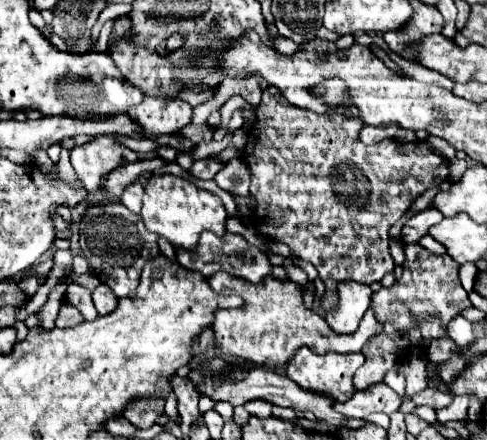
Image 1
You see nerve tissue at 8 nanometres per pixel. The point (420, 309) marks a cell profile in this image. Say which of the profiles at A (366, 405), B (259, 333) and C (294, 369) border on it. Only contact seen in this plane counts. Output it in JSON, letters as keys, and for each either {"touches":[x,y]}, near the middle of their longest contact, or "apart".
{"A":{"touches":[369,386]},"B":{"touches":[377,332]},"C":{"touches":[357,370]}}

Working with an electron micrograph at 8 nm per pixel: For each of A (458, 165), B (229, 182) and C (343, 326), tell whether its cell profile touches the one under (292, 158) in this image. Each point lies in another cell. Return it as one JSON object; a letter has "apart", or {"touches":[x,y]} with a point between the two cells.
{"A":{"touches":[448,169]},"B":{"touches":[249,173]},"C":{"touches":[337,291]}}

